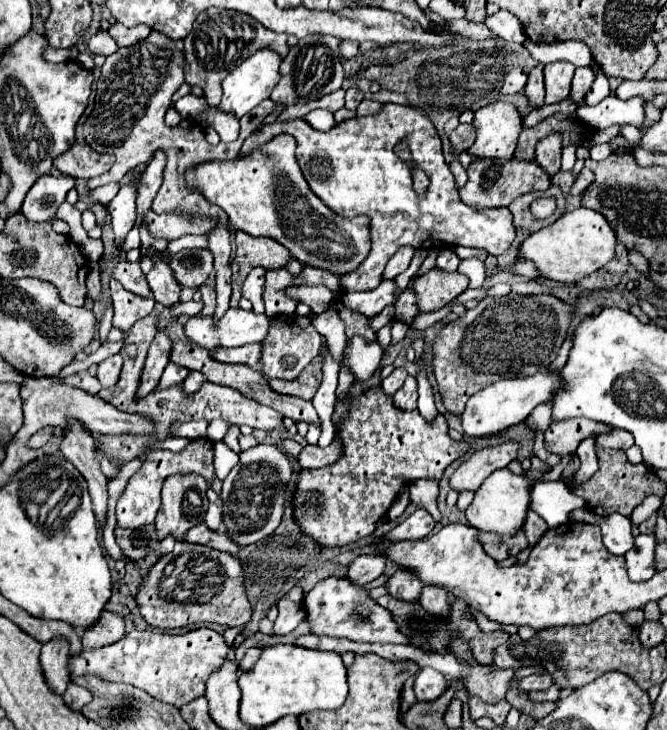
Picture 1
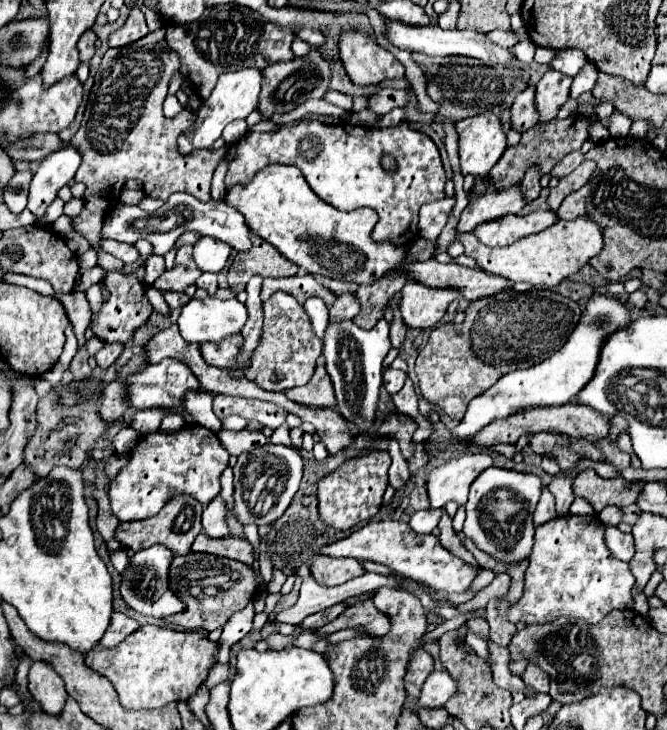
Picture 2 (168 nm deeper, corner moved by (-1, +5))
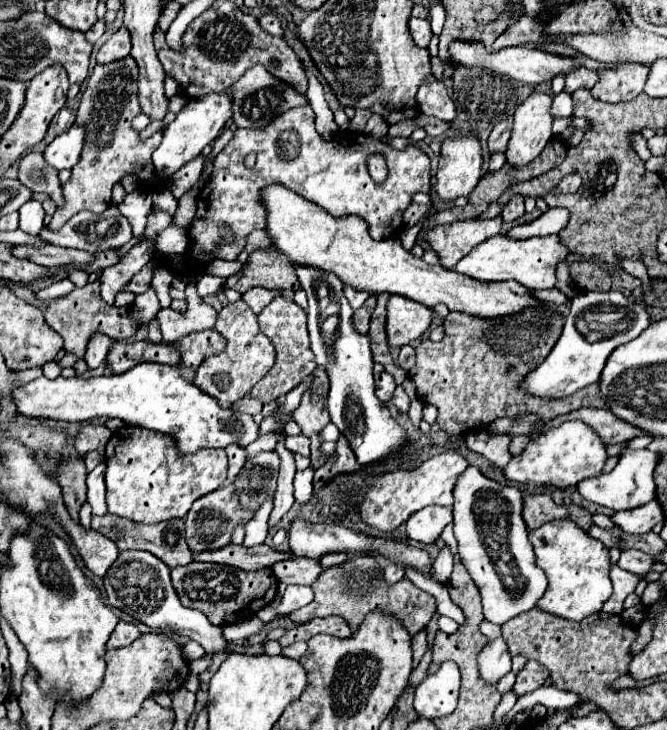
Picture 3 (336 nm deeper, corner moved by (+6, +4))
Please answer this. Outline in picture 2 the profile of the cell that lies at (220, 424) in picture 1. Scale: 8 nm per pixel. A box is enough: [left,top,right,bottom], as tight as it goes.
[222,415,249,431]

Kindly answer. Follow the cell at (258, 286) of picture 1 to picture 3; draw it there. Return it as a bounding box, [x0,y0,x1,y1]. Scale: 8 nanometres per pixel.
[192,299,274,407]

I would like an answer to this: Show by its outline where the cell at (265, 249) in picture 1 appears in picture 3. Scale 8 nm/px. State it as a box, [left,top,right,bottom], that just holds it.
[228,251,300,293]

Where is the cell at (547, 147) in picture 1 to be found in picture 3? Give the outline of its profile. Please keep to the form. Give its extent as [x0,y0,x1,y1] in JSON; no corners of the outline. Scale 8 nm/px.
[502,197,524,221]

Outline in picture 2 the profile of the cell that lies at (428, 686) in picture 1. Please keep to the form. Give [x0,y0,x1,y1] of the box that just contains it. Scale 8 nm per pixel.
[417,670,455,708]

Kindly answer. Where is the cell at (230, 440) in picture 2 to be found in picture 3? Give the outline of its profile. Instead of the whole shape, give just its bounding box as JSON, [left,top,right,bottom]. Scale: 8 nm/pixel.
[226,445,246,483]

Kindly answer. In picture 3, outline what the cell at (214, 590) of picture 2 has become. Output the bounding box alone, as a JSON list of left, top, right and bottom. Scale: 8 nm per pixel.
[172,561,278,625]

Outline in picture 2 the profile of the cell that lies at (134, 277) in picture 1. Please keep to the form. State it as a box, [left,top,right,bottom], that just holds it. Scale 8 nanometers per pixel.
[97,252,125,274]

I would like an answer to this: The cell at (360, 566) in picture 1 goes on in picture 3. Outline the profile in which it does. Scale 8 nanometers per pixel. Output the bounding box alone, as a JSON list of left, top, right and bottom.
[270,557,322,585]

